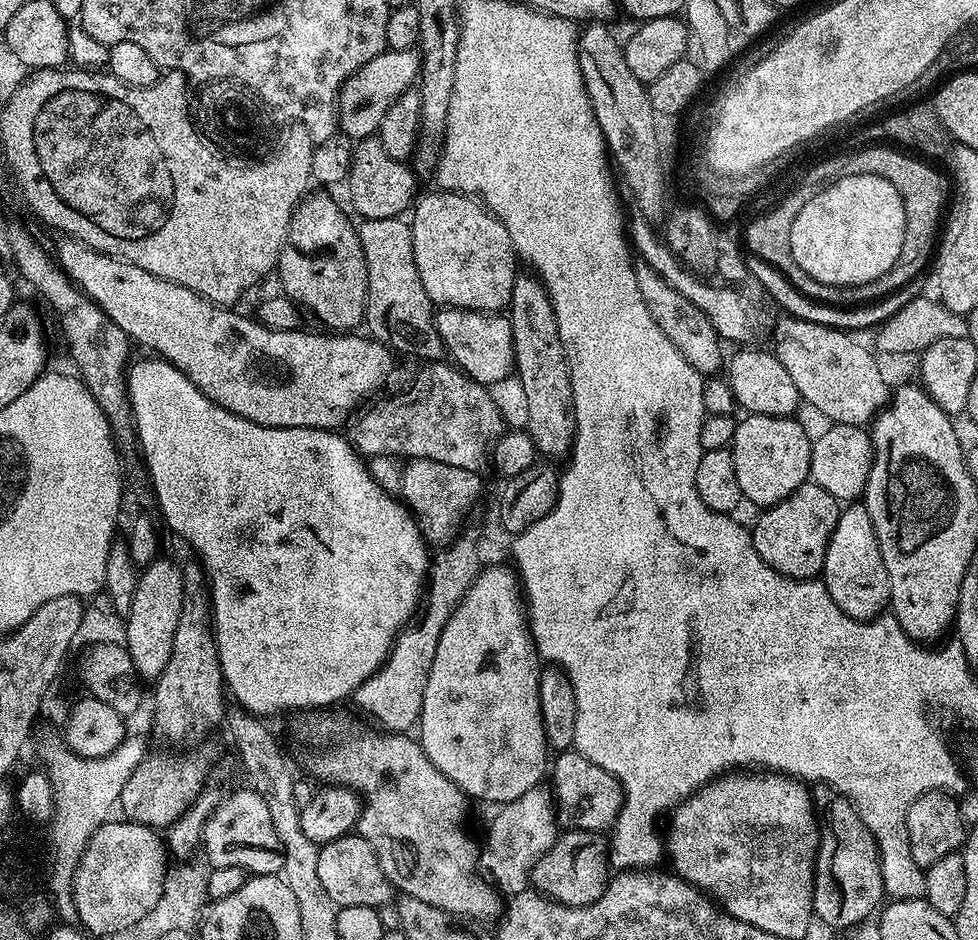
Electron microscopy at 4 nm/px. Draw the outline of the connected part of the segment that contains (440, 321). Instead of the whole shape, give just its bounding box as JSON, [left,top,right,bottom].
[435,307,516,386]

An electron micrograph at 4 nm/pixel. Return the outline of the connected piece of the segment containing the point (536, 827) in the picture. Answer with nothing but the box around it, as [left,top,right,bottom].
[478,786,558,897]

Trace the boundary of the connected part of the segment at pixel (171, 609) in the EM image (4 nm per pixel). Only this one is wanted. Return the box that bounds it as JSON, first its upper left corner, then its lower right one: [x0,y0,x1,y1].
[126,559,184,678]

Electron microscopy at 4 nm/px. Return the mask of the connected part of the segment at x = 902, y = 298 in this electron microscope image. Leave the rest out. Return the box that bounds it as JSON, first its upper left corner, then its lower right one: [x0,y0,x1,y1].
[747,257,927,332]

